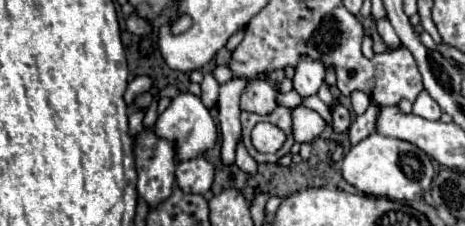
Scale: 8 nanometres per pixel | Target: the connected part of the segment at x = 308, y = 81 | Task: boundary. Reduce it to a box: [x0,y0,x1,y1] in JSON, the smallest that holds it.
[292,56,326,96]

